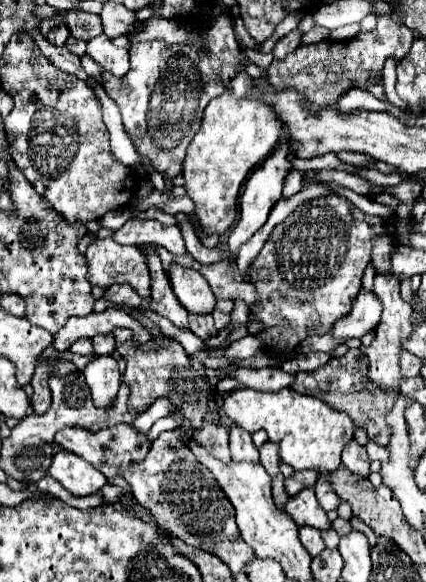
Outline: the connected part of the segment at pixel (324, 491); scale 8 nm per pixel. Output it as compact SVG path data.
M319 477L313 489L315 489L317 501L319 501L319 505L323 505L323 511L325 511L325 513L329 513L329 511L337 509L337 505L341 503L341 499L333 493L331 483L327 481L327 477Z

